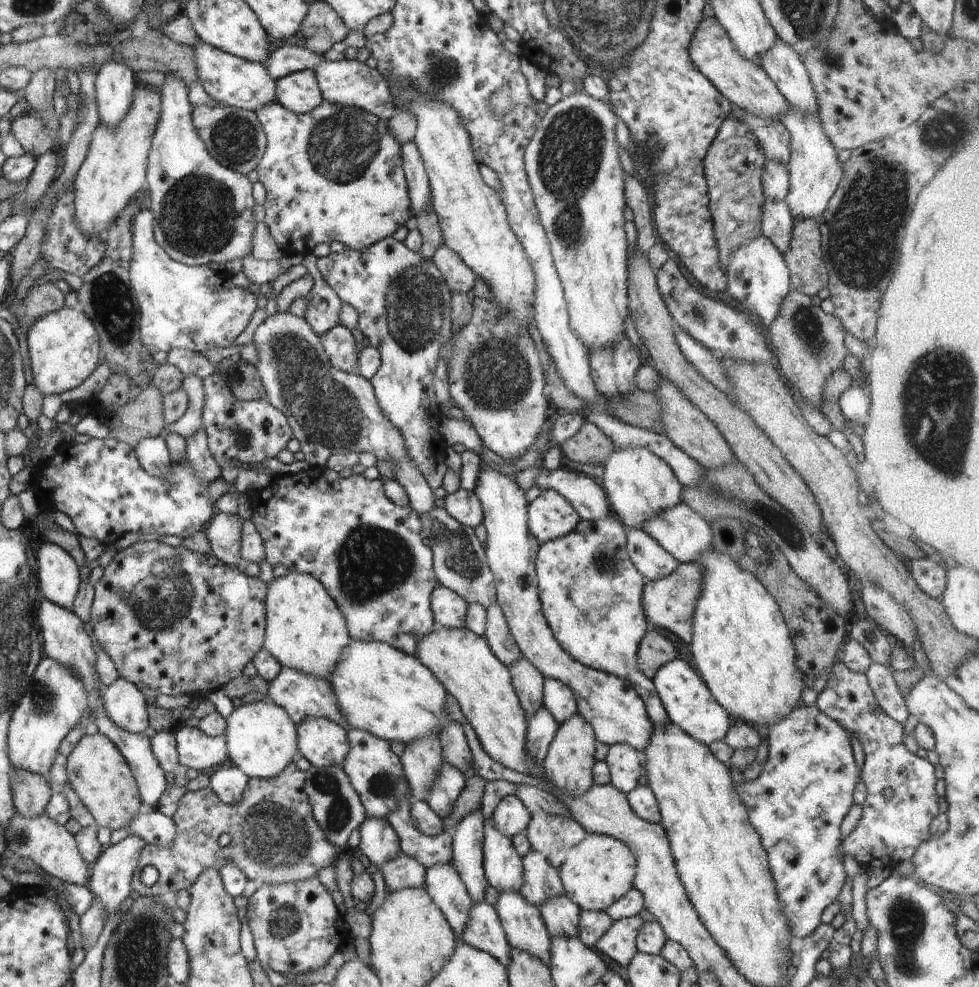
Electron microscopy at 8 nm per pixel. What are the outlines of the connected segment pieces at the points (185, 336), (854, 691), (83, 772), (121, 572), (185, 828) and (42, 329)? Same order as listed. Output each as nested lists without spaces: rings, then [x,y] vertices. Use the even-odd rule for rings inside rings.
[[[140,209],[131,220],[132,256],[129,266],[130,286],[135,292],[140,307],[139,335],[146,350],[151,355],[164,350],[170,352],[173,348],[188,349],[202,354],[212,348],[227,348],[248,326],[252,314],[258,306],[256,296],[249,290],[244,290],[229,282],[229,275],[221,268],[213,265],[190,267],[184,263],[172,260],[164,248],[160,248],[155,239],[155,216],[148,209]]]
[[[841,660],[832,666],[827,685],[814,704],[844,726],[848,733],[855,734],[865,754],[861,781],[866,785],[867,796],[861,806],[858,826],[842,840],[843,856],[850,854],[867,871],[878,867],[894,868],[899,863],[911,861],[920,844],[930,840],[932,819],[940,813],[939,797],[934,787],[936,768],[927,759],[906,749],[903,725],[886,712],[878,711],[877,700],[866,676],[852,672]],[[886,788],[892,790],[889,798],[884,796]]]
[[[100,733],[84,734],[67,758],[67,778],[72,790],[76,792],[82,804],[92,814],[98,827],[106,827],[111,832],[122,828],[128,830],[136,816],[140,814],[142,804],[140,804],[138,788],[136,788],[136,782],[134,782],[135,775],[130,772],[131,768],[128,768],[128,765],[126,757],[119,751],[119,747],[114,741]]]
[[[159,541],[136,542],[118,550],[105,568],[103,576],[96,582],[88,622],[93,630],[93,638],[114,662],[119,676],[137,685],[144,696],[156,698],[160,694],[166,696],[190,694],[194,697],[206,697],[208,693],[222,689],[227,682],[242,675],[244,666],[252,662],[256,653],[263,647],[266,632],[266,595],[267,584],[259,577],[248,576],[245,571],[222,563],[211,552],[203,555],[196,554],[182,545],[173,547]]]
[[[292,761],[274,778],[249,778],[238,804],[220,802],[209,786],[196,792],[186,791],[173,816],[176,824],[174,840],[165,847],[148,843],[144,845],[132,876],[132,890],[136,890],[140,896],[161,896],[182,889],[188,890],[204,869],[216,868],[219,871],[226,862],[236,864],[247,880],[259,880],[262,884],[282,884],[314,878],[322,868],[334,865],[339,850],[328,842],[322,828],[318,826],[311,804],[308,804],[308,796],[303,791],[304,786],[305,773],[296,768],[295,761]],[[222,834],[230,834],[227,846],[220,846]],[[146,866],[154,866],[159,873],[159,879],[153,886],[146,886],[140,880],[140,874]]]
[[[62,306],[42,318],[38,318],[26,334],[26,353],[32,376],[31,383],[44,396],[62,394],[80,386],[91,377],[92,372],[102,362],[102,345],[99,331],[92,324],[91,317],[77,308]]]

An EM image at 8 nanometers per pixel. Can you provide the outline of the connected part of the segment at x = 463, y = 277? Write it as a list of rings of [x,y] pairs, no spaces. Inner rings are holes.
[[[446,244],[436,250],[432,257],[436,268],[444,274],[446,284],[450,288],[450,292],[458,292],[458,294],[466,294],[474,288],[476,282],[476,275],[468,271],[468,268],[460,256],[453,250],[450,250]]]

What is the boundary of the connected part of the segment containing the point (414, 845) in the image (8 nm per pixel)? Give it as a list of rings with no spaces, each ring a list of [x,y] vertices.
[[[408,792],[406,798],[398,803],[398,808],[385,818],[398,835],[401,853],[414,858],[424,868],[452,863],[453,832],[444,830],[440,836],[426,836],[418,832],[410,814],[411,801],[411,792]]]

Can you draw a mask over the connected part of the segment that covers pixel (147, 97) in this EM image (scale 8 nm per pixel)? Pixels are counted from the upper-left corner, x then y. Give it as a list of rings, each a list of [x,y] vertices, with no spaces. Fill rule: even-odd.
[[[138,82],[130,108],[118,126],[108,128],[102,122],[96,126],[88,154],[78,168],[74,181],[76,217],[84,232],[98,236],[100,232],[108,230],[118,220],[120,212],[128,206],[132,196],[146,189],[147,163],[150,162],[151,143],[154,142],[161,114],[162,94]]]

